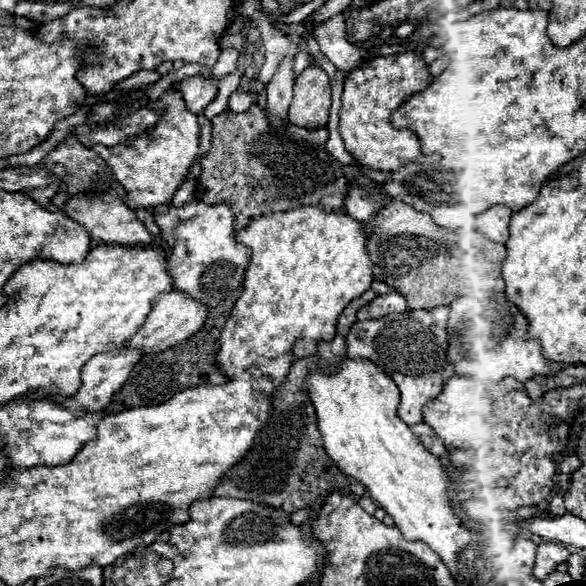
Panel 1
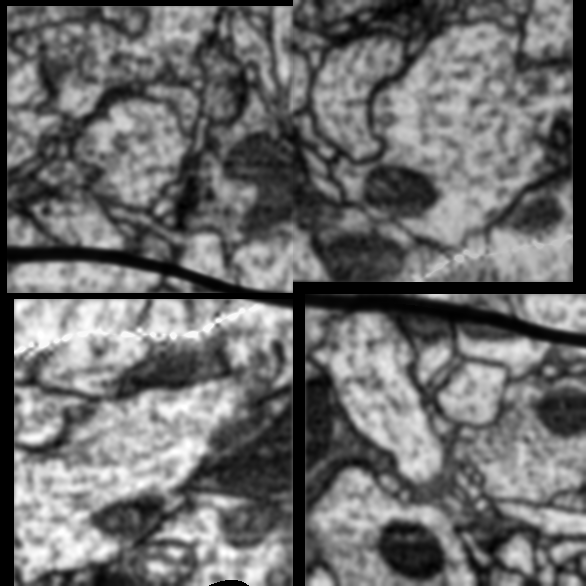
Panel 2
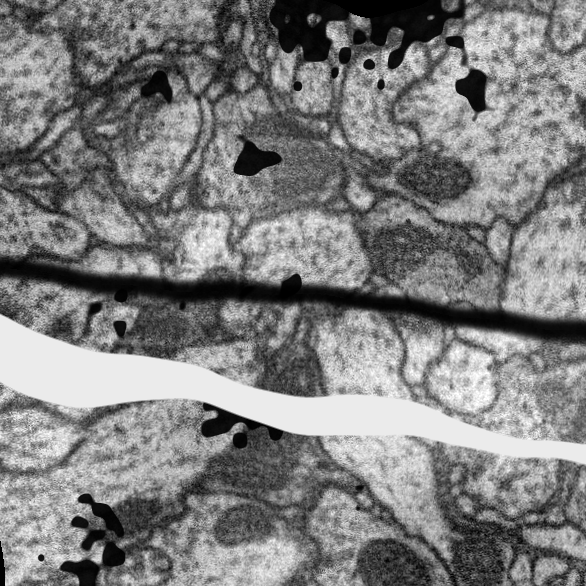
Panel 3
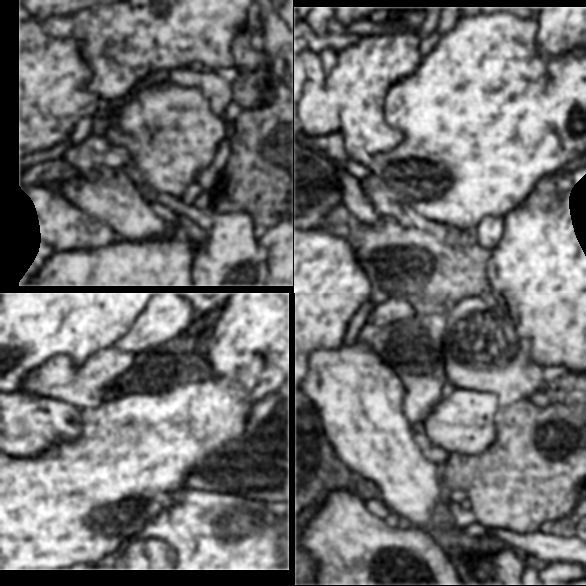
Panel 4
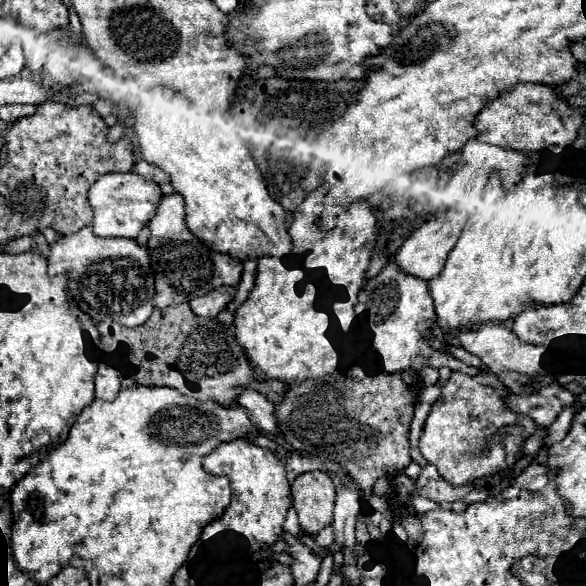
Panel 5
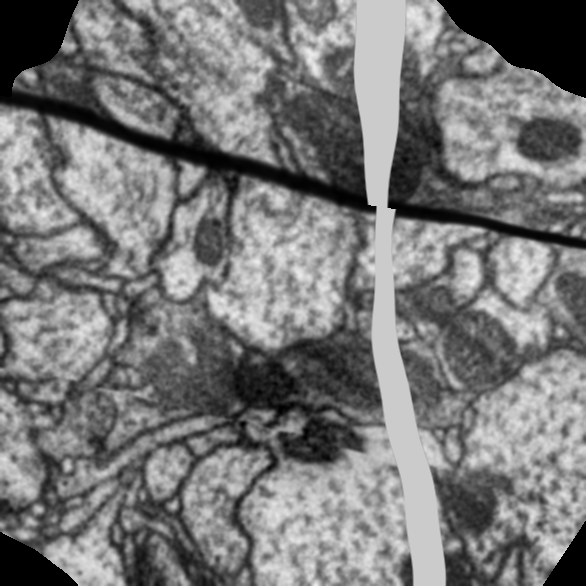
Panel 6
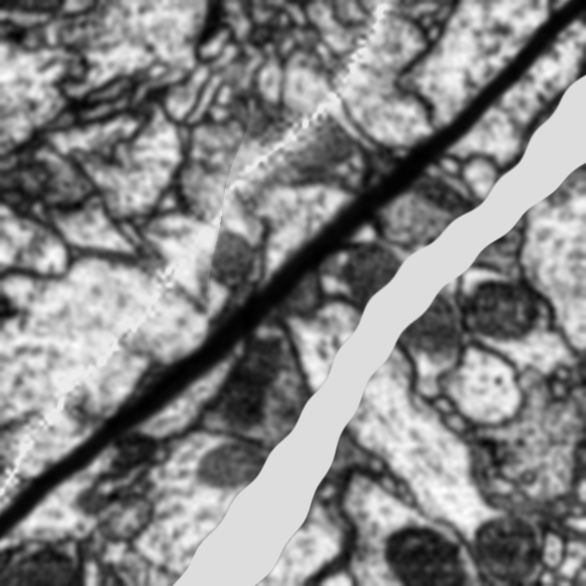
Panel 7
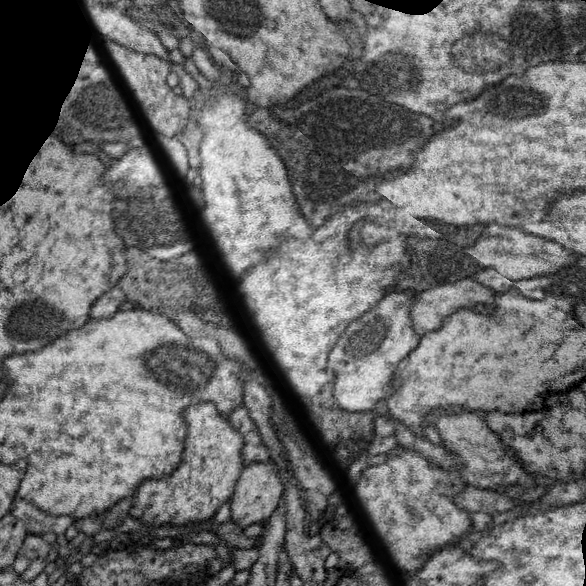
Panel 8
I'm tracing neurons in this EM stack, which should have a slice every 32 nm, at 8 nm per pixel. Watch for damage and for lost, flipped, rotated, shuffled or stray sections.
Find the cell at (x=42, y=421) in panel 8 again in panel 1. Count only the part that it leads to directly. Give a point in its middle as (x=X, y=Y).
(x=505, y=107)

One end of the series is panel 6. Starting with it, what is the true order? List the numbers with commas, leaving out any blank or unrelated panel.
6, 8, 2, 4, 5, 3, 1, 7

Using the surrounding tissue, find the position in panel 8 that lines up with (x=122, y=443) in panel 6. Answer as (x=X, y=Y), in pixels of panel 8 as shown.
(x=306, y=506)

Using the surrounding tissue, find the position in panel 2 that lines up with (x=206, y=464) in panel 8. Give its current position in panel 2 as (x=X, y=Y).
(x=345, y=101)

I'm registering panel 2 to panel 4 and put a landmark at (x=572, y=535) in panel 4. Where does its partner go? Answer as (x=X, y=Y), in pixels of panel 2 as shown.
(x=583, y=509)

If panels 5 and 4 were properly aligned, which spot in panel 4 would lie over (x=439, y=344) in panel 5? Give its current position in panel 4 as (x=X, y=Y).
(x=190, y=228)

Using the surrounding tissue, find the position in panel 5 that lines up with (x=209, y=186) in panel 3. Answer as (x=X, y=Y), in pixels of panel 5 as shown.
(x=401, y=393)

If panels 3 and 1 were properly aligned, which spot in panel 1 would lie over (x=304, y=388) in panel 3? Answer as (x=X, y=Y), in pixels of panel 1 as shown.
(x=299, y=429)

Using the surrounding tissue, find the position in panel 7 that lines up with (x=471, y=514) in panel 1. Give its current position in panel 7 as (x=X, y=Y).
(x=490, y=494)

